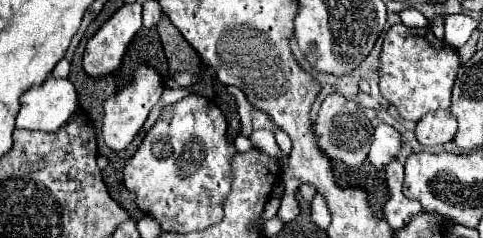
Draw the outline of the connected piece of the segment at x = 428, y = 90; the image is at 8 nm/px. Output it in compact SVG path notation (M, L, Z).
M396 24L386 32L380 52L380 92L398 108L402 118L418 122L432 110L450 108L458 66L458 50L440 42L430 28L408 28Z

